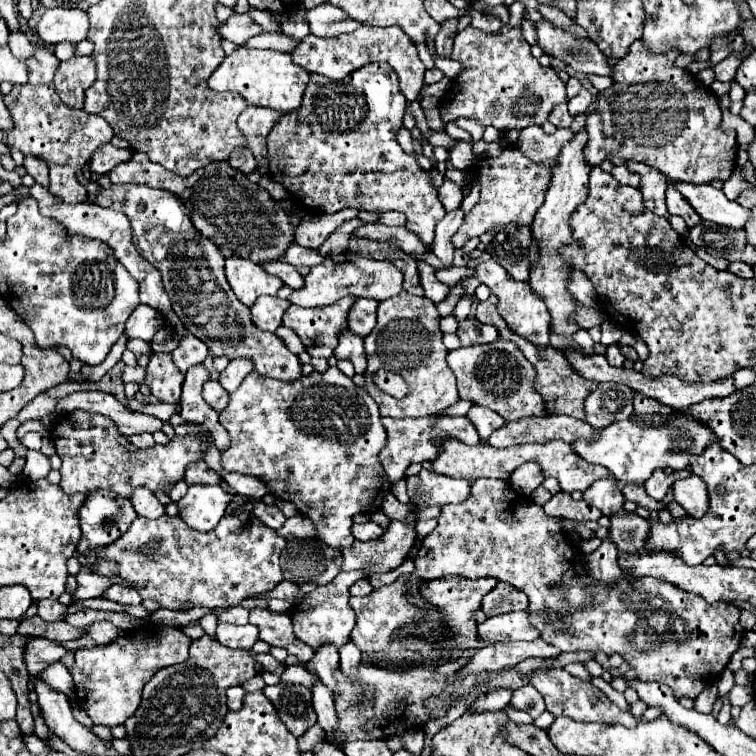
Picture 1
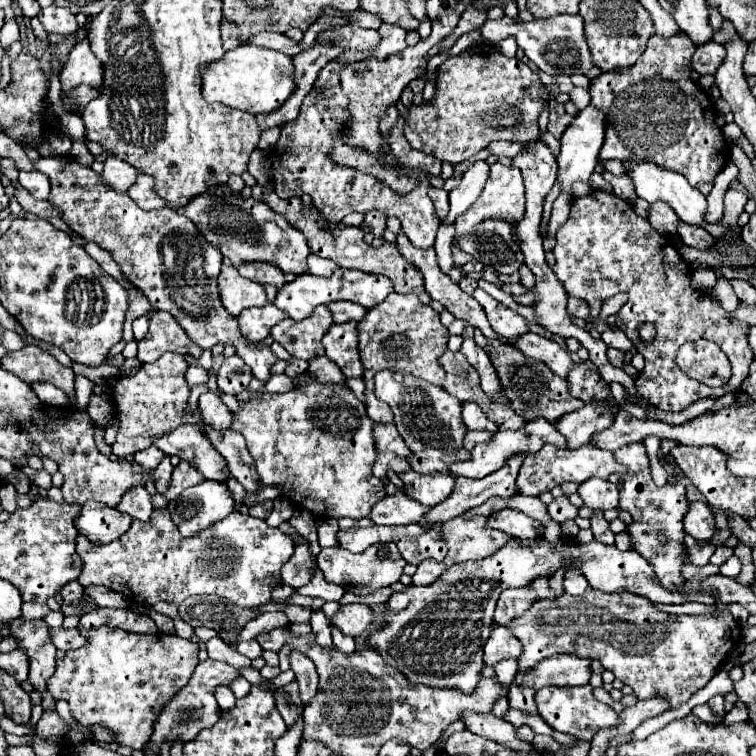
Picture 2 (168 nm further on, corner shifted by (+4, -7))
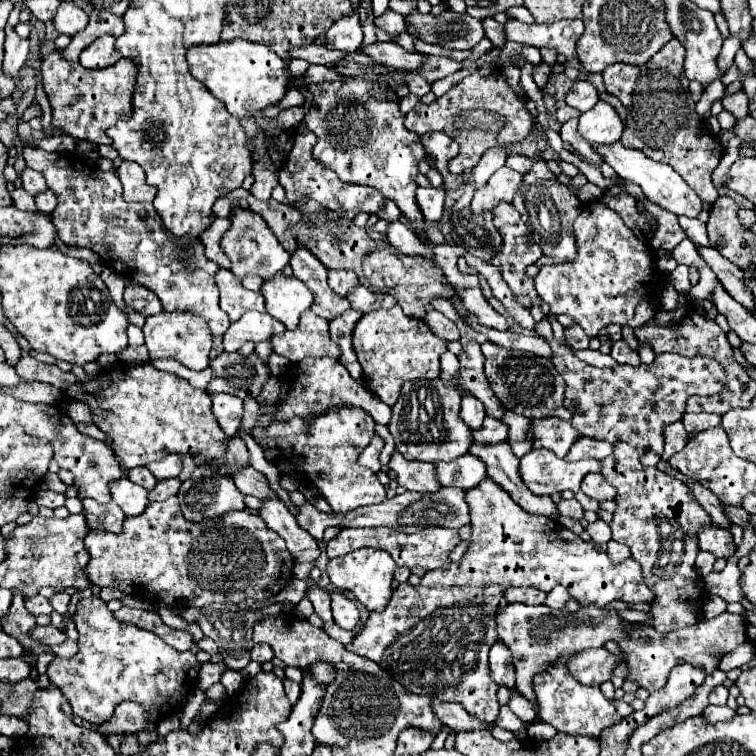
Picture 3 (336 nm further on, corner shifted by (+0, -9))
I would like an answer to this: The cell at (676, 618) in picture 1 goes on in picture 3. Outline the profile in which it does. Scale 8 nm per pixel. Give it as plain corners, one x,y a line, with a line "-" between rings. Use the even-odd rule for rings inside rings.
545,603
543,605
507,605
505,611
497,613
497,631
499,639
511,649
517,671
517,691
527,699
535,701
533,677
545,673
563,653
575,653
591,647
603,647
607,641
615,641
625,653
627,677
647,691
657,691
665,685
671,669
681,663
691,663
705,671
705,675
719,669
719,661
725,653
733,651
745,637
745,621
741,615
721,613
713,619
701,619
695,625
685,629
659,633
647,623
629,623
619,617
615,609
605,609
599,605
581,605
577,613
561,609
553,613
-
717,649
717,653
711,653

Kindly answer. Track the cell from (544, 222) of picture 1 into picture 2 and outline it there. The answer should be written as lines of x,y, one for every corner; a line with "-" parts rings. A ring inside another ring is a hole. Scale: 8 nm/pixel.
585,107
583,111
579,111
575,115
575,119
571,121
571,125
565,129
565,133
561,135
561,155
559,155
559,173
557,173
557,181
561,183
561,193
573,195
573,181
581,179
581,181
589,181
595,165
597,165
597,157
599,157
599,147
603,145
603,131
605,131
605,123
603,123
603,111
599,111
597,107

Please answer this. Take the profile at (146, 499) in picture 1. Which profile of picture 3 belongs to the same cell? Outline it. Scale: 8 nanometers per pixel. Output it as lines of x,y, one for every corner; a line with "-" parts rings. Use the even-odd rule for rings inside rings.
121,477
119,481
111,483
111,497
127,517
141,515
149,505
147,489
129,481
127,477

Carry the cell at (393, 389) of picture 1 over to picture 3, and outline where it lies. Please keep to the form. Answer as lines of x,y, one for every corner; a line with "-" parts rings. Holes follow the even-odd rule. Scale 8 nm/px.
441,379
403,381
401,395
393,405
389,431
395,443
403,443
403,457
409,461
451,461
468,452
472,444
471,429
459,417
459,391
443,385

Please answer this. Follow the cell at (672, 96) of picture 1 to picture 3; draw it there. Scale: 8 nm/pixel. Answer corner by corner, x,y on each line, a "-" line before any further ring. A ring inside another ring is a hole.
673,37
651,57
651,61
641,67
625,63
609,65
603,71
603,83
605,89
627,109
627,125
623,129
621,143
643,151
643,155
653,161
671,165
695,191
699,191
701,201
705,201
703,209
711,209
711,205
719,199
719,193
711,183
711,173
723,157
723,145
695,111
695,101
689,93
689,79
683,69
685,53
683,43

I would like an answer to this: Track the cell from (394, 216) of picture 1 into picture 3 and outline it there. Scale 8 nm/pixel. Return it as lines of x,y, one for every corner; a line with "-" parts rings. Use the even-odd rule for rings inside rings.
385,201
383,209
381,209
377,215
379,215
381,219
385,219
385,221
397,221
397,219
401,219
399,207
397,207
393,201

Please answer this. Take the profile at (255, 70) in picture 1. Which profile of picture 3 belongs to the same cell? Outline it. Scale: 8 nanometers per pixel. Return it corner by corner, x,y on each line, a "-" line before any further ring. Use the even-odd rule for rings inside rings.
219,41
219,45
197,45
187,53
193,77
197,77
235,117
255,117
259,111
279,103
287,93
287,61
261,43

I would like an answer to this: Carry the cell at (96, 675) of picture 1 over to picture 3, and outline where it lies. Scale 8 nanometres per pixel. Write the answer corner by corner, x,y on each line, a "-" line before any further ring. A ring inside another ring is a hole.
99,597
79,601
75,627
79,631
77,655
71,659
55,657
47,669
47,677
51,685
61,689
77,717
89,723
101,723
111,717
119,703
135,701
147,709
147,729
153,731
163,715
183,707
201,669
201,663
191,651
177,651
155,633
117,621

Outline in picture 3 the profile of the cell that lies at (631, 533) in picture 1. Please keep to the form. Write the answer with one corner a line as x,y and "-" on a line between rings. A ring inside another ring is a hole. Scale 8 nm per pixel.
613,539
607,543
607,551
609,551
609,555
611,555
613,561
621,561
621,559
629,557
629,547
623,545
623,543
617,543

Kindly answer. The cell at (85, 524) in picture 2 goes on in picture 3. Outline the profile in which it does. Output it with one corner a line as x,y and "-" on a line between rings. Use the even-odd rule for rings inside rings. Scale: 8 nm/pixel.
83,501
83,513
87,517
89,529
109,531
117,535
123,531
125,515
113,501
107,505
99,505
97,501

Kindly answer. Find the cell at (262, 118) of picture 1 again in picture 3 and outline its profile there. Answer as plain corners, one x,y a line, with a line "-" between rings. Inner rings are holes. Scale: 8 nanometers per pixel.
357,13
341,17
325,33
325,47
337,49
343,53
357,51
361,43
363,43
363,29
361,29

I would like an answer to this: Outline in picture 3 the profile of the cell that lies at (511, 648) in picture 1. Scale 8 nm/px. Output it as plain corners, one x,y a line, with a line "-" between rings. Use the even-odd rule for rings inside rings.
511,693
511,701
509,701
509,707
511,711
521,717
523,721
533,721
535,719
535,709
531,707
531,703
527,699
523,699
519,693

